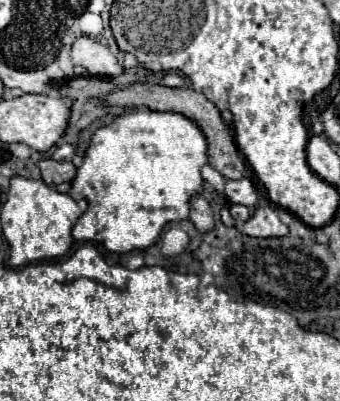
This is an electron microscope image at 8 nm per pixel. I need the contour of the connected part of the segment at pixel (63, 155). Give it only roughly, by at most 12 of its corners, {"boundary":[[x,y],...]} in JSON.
{"boundary":[[60,144],[52,154],[58,162],[70,162],[74,148],[70,144]]}

